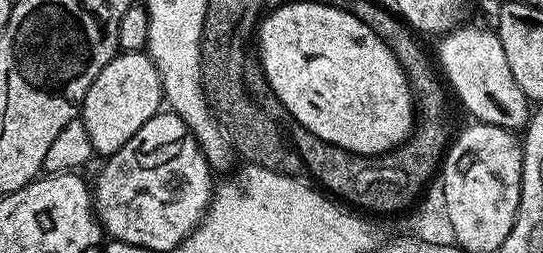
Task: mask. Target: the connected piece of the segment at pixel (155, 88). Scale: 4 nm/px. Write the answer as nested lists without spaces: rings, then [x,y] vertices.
[[[120,51],[106,65],[106,69],[102,69],[98,77],[94,77],[94,85],[90,87],[84,98],[82,122],[84,132],[92,142],[93,152],[100,154],[101,151],[101,156],[107,157],[115,151],[121,151],[128,143],[133,142],[139,131],[155,115],[161,114],[160,102],[163,104],[165,99],[164,80],[160,78],[160,70],[156,67],[152,56],[144,51]]]

